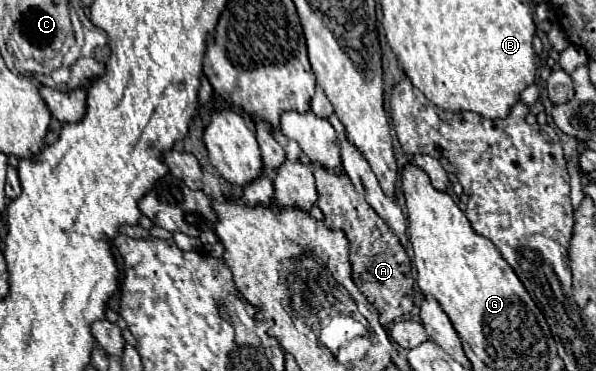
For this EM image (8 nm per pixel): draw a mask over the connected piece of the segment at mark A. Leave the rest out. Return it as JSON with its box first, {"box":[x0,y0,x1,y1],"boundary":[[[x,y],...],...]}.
{"box":[313,166,413,328],"boundary":[[[313,166],[315,186],[319,194],[317,206],[325,216],[325,226],[329,230],[341,230],[349,240],[349,264],[351,278],[357,288],[367,296],[367,300],[377,308],[379,322],[387,328],[391,322],[403,318],[413,310],[413,276],[411,262],[405,248],[399,244],[397,236],[379,220],[375,210],[355,192],[347,174],[333,174],[325,168]]]}

